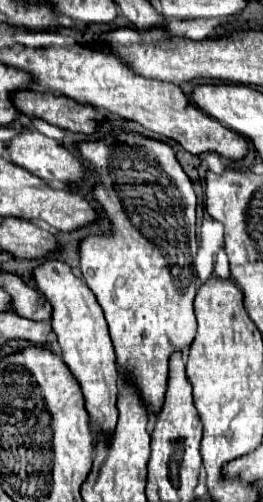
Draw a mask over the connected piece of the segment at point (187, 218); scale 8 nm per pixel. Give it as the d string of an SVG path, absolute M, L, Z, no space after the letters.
M134 136L134 138L126 138L126 140L114 140L112 144L106 144L104 140L96 140L96 142L84 142L80 144L80 152L86 158L86 162L90 162L90 166L94 166L94 174L98 176L100 184L94 188L94 196L100 202L100 206L104 208L104 214L108 216L108 220L112 222L112 234L104 234L104 236L88 236L82 244L80 244L80 270L82 276L88 284L88 288L92 290L92 294L96 296L100 308L104 310L104 318L108 322L110 328L110 338L114 342L116 348L116 356L118 356L118 366L120 366L120 374L124 380L132 382L136 386L136 390L140 392L140 398L144 402L144 406L148 408L148 412L158 414L162 410L164 404L164 396L166 396L166 386L168 386L168 360L174 352L182 352L186 354L186 350L190 348L190 344L194 342L194 334L196 334L196 318L194 318L194 296L196 296L196 288L200 286L198 276L196 276L196 268L194 268L194 260L196 260L196 234L194 234L194 224L196 224L196 194L194 194L194 186L190 182L190 178L184 174L182 166L178 164L174 150L158 140L150 140L144 136Z

